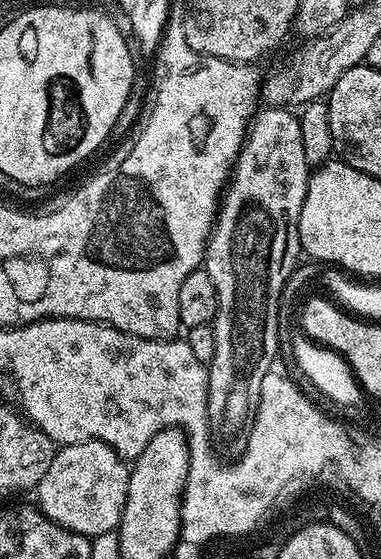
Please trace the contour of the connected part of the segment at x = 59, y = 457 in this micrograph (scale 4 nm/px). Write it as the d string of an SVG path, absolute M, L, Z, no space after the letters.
M101 440L65 444L55 453L46 474L34 489L35 503L58 526L86 537L115 532L126 506L129 465Z

